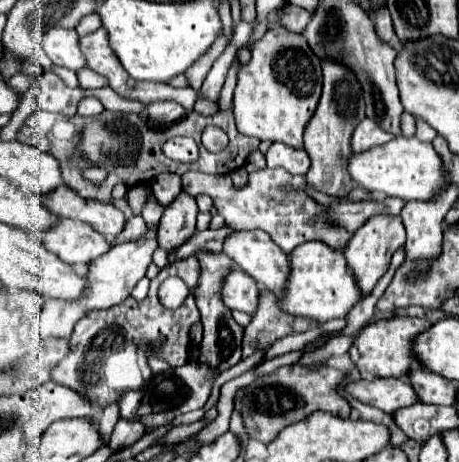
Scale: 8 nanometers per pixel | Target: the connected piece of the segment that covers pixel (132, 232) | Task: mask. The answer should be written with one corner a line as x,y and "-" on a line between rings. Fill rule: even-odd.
135,215
129,219
129,225
125,225
125,229
111,241
113,245
121,245
121,243
129,243
129,241
137,241
147,233
147,225
143,221
141,215

